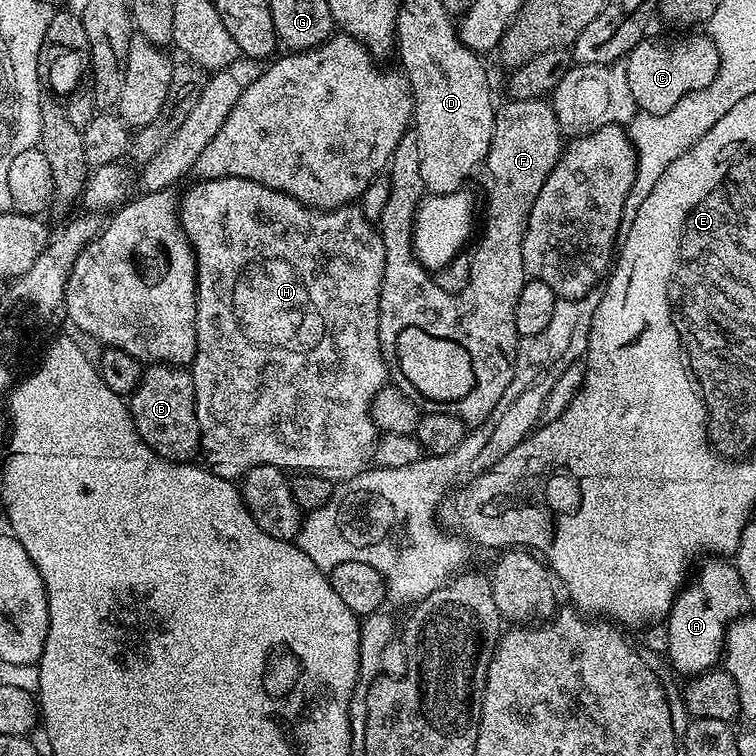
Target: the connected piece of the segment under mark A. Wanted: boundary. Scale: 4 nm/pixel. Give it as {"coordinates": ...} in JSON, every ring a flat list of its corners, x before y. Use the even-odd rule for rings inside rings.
{"coordinates":[[708,558,704,562,700,569,695,569,694,575,680,589,666,617,666,659,672,672,681,672,684,678,713,671,721,663,728,628,749,611,746,586,738,574,735,563,728,558]]}

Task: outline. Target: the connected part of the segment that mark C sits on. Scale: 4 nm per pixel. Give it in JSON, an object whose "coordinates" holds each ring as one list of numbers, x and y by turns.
{"coordinates":[[684,34,682,38,670,38,668,40,651,40,651,38,645,38,640,40,639,43,632,48,632,51,628,53,624,67,627,70,627,82,630,85,630,92,634,95,634,100,636,102,637,109,644,113,654,114,655,117,661,116,663,114,668,114,670,110,674,108,681,101,681,98,685,96,686,93,694,93,700,89,705,89,706,86,712,84,714,78,717,77,718,70,720,69,720,59,718,58,717,47,714,46,711,37,701,34,701,36,688,36,692,34]]}

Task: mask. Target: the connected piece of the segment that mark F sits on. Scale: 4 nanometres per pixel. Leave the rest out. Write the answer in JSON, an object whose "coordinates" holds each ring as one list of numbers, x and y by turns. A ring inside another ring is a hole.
{"coordinates":[[509,99,505,108,496,114,496,125,492,141,488,147,486,168,492,175,492,197,488,200,488,225,484,237,472,256,472,273,468,285,460,296,447,292,440,284,432,281,433,273,424,268,416,259,412,249,412,227,416,221,416,211,426,195,420,169,420,151,415,135,405,134,394,150,390,161,391,190,386,206,378,219,378,231,382,246,386,249,384,281,380,291,380,349,388,364,388,375,394,387,406,398,415,402,425,413,445,412,458,418,466,426,479,426,498,406,498,398,510,386,516,365,516,345,518,337,514,326,514,306,518,306,518,294,526,279,522,262,522,238,530,218,530,210,546,186,546,178,560,161,560,154,566,147,560,123,547,99]]}

